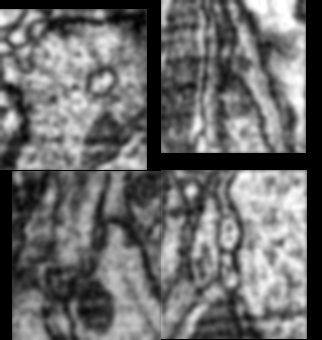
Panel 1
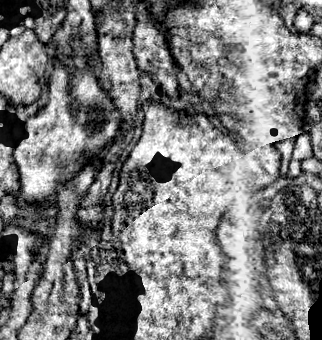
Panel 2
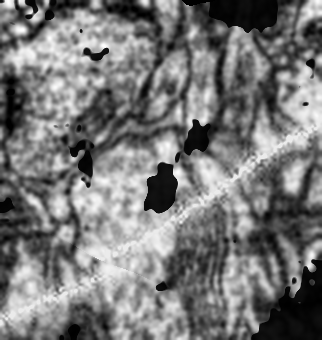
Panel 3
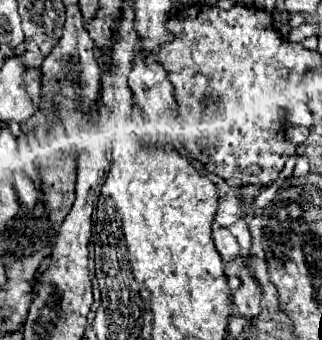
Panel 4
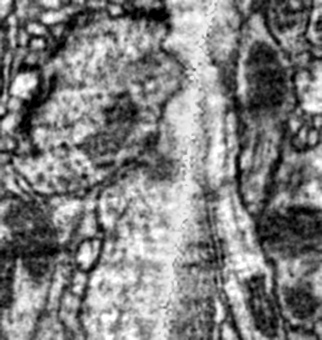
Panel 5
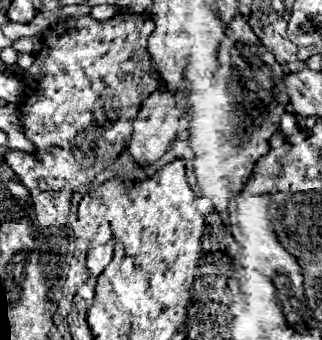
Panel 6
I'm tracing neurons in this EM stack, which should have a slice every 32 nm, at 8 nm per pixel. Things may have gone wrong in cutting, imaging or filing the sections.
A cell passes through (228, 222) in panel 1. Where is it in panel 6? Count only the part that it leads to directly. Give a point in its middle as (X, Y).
(99, 258)

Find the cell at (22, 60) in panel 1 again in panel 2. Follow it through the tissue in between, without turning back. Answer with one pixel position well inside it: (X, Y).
(287, 11)

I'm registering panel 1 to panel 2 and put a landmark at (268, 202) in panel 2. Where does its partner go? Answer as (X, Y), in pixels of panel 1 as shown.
(181, 186)

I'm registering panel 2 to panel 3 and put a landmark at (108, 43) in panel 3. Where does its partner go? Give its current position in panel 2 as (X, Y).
(221, 28)

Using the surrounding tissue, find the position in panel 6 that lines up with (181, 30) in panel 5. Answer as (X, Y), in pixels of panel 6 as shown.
(165, 29)

